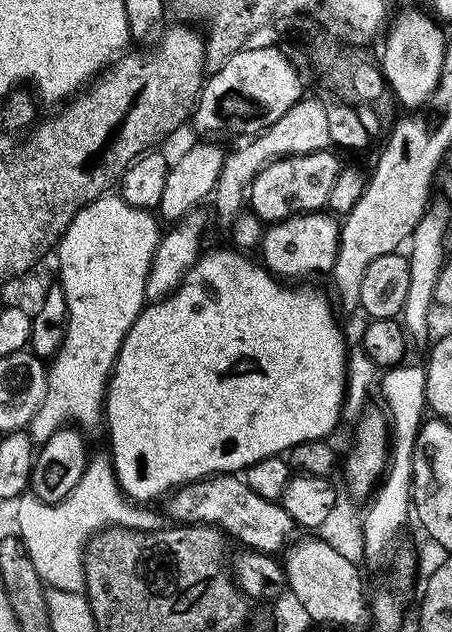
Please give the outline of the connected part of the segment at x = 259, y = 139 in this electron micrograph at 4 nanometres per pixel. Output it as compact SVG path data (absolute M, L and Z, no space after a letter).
M310 97L301 98L299 103L289 107L288 111L274 125L270 125L260 134L251 136L237 151L229 150L224 156L224 164L216 182L214 200L216 211L225 221L231 221L240 214L246 203L249 187L252 186L256 174L275 159L284 159L287 155L305 155L306 153L327 150L333 141L328 121L329 108L321 107L320 100Z

